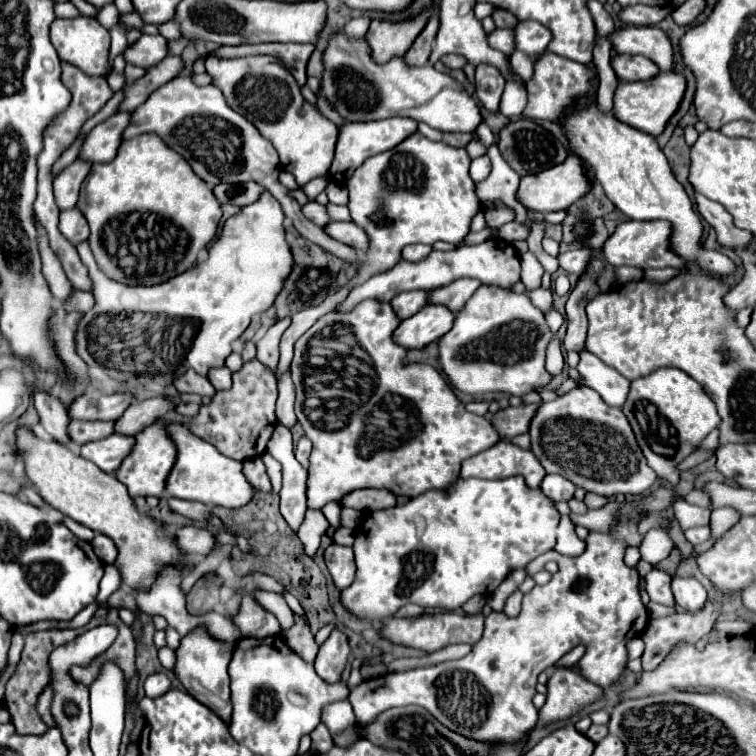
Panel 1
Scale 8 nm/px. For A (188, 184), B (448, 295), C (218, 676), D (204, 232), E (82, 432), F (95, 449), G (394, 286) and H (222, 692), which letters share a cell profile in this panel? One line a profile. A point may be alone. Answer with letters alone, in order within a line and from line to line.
A D
B
C H
E
F
G

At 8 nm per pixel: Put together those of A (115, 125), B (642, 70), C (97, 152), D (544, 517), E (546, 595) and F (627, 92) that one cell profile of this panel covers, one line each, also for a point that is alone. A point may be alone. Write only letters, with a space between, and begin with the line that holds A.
A C
B
D
E
F

